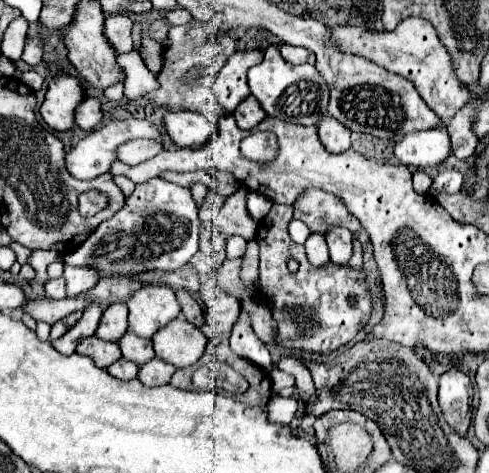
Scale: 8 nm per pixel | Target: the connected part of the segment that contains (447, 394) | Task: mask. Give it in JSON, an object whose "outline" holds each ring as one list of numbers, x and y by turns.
{"outline":[[449,370,439,378,439,406,447,424,461,436,471,426,469,384,469,376,459,370]]}

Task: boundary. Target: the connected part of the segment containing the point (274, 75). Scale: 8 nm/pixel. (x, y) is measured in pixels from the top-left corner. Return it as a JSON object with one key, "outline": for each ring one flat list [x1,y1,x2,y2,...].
{"outline":[[269,46,265,50,265,58,261,64,253,66,247,74,247,84,251,94,259,100,261,108,267,116,285,120,285,122,299,122,303,126,315,124,325,112,329,102,329,88,317,68,310,64,289,64,281,58,279,48]]}

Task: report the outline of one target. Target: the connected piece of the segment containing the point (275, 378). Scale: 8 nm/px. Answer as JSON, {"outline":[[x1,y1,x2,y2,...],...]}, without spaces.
{"outline":[[277,368,271,370,269,378,271,378,271,386,273,386,273,390,281,390,281,388,295,386,295,378,291,378,287,372,281,372,281,370,277,370]]}

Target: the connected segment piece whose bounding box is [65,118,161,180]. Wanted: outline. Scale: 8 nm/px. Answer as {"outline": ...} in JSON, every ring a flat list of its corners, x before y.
{"outline":[[125,118,125,120,111,120,109,124,87,132,85,138,79,140,79,144,67,154,67,170,71,172,71,176,79,178,79,180,93,180,103,172,109,172,111,164,117,160,117,148,127,142,127,140,135,140,135,138,151,138,161,142,161,132,159,128,149,122,149,120,141,120,141,118]]}

